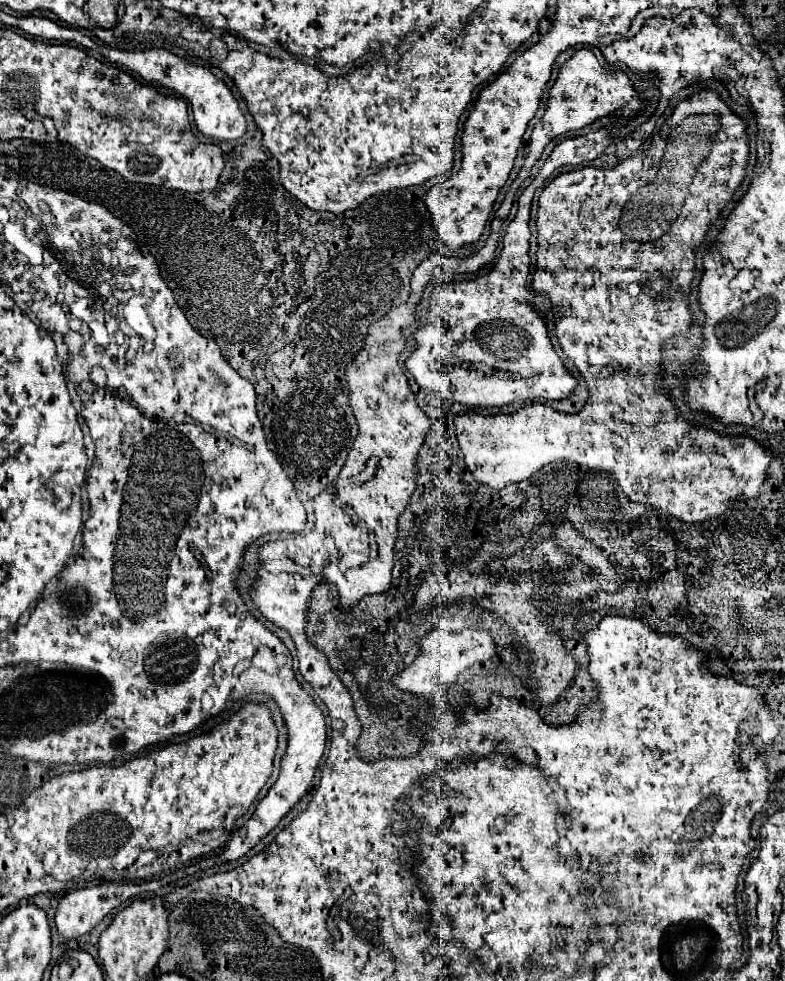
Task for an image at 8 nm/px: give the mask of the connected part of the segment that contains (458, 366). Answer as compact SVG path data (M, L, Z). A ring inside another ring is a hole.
M593 131L583 137L565 139L563 145L557 145L553 153L547 157L545 165L537 173L537 177L529 183L518 198L518 211L514 220L508 225L503 238L503 249L497 265L487 273L479 275L471 281L459 283L442 283L435 286L427 317L427 324L415 331L417 349L407 359L407 369L415 377L419 387L431 389L439 393L443 399L457 401L469 409L475 407L503 407L515 401L529 399L567 399L577 389L577 379L563 365L559 355L555 353L549 329L545 323L545 315L533 309L529 303L527 279L529 279L530 257L527 255L530 246L531 231L529 229L530 211L535 191L539 189L561 167L579 167L585 161L595 161L609 143L609 131Z

